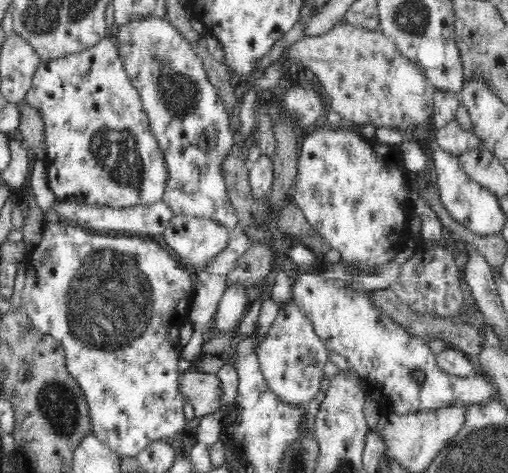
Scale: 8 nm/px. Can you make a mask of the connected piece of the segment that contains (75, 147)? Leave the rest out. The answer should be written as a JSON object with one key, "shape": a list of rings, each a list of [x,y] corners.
{"shape":[[[104,37],[77,54],[42,61],[34,71],[25,101],[41,113],[47,145],[46,163],[57,198],[96,203],[98,206],[149,205],[162,200],[167,172],[164,157],[148,126],[141,97],[128,80],[112,38]]]}

